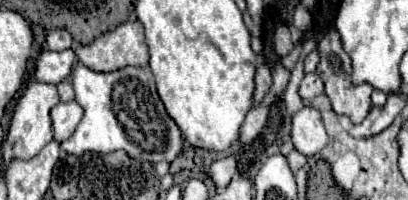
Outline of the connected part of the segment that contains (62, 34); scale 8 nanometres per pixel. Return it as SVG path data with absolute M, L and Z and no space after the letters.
M54 28L46 36L46 44L50 50L66 50L72 46L72 42L74 42L74 38L66 28Z

